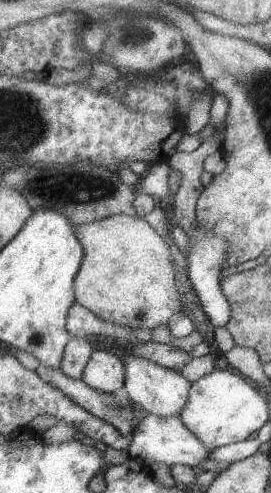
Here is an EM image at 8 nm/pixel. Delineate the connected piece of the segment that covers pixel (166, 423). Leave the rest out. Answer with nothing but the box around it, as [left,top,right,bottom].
[130,414,213,468]

